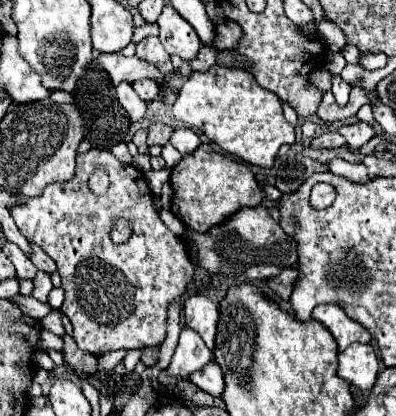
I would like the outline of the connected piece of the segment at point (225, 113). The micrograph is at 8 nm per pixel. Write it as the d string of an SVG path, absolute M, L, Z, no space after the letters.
M212 65L204 73L194 71L178 91L172 113L188 127L200 129L226 153L258 167L272 167L280 145L294 143L294 127L284 119L278 95L262 89L244 69Z

